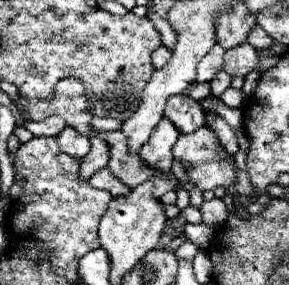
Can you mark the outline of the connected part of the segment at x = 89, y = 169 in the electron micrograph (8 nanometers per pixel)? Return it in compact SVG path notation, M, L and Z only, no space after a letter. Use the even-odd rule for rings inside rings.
M101 136L91 138L91 150L89 154L81 160L81 178L89 180L99 168L107 166L109 162L109 146Z

